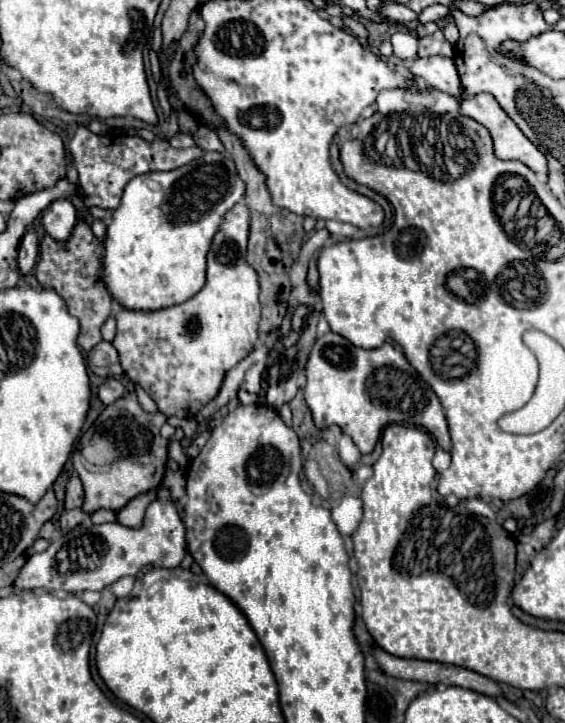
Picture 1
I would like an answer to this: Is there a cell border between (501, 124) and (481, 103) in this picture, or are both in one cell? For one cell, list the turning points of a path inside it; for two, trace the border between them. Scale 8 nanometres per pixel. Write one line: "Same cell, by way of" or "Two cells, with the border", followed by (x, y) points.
Same cell, by way of (490, 112)

